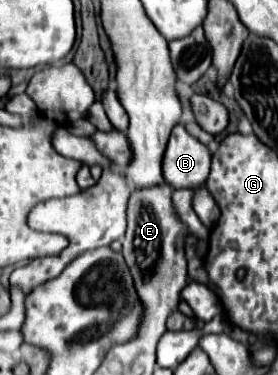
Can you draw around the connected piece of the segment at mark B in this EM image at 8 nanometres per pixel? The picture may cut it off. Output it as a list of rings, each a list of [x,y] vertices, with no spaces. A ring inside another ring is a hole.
[[[183,123],[173,127],[163,157],[163,177],[173,189],[203,187],[209,177],[211,153],[203,143],[191,137]]]

